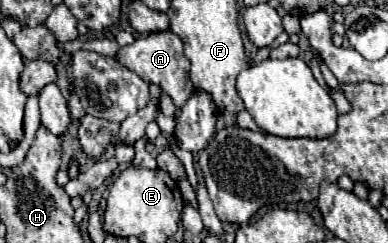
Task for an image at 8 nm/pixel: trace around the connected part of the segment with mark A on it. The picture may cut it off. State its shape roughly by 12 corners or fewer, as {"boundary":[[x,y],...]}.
{"boundary":[[151,33],[115,59],[175,105],[193,95],[189,59],[175,33]]}

